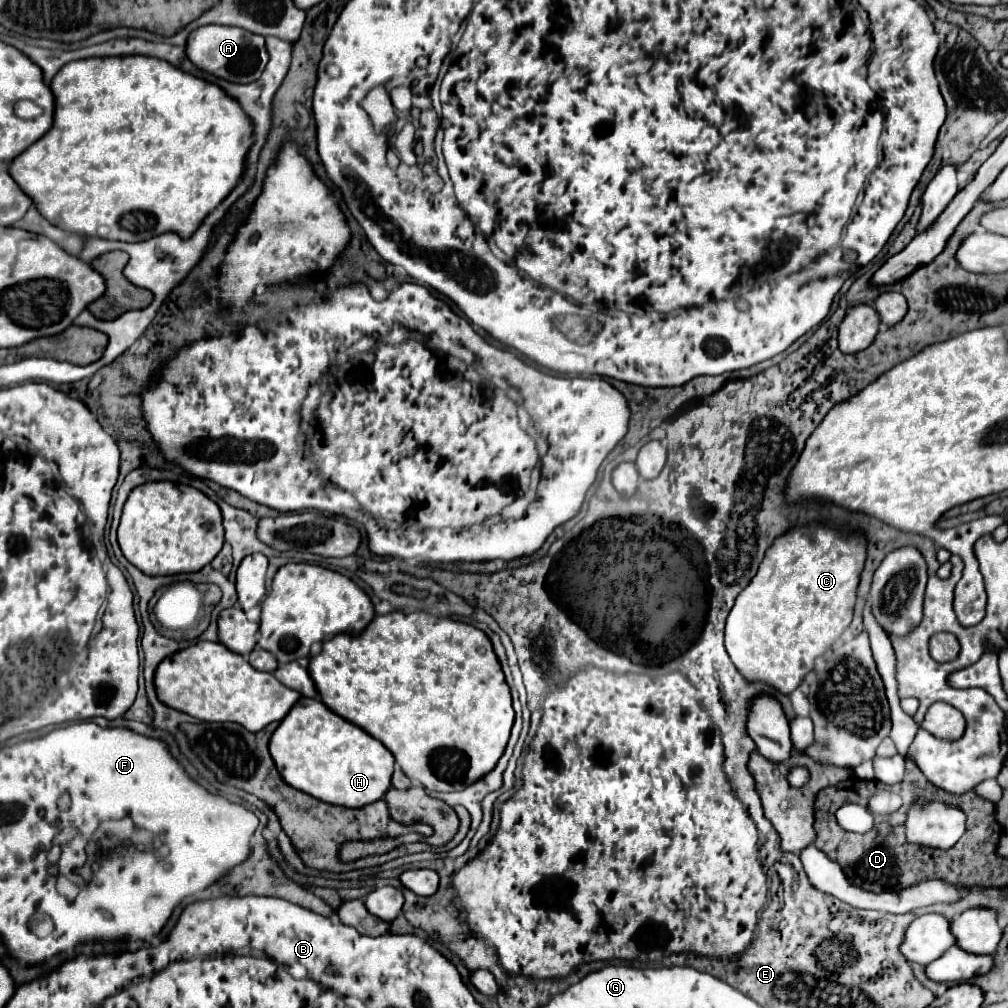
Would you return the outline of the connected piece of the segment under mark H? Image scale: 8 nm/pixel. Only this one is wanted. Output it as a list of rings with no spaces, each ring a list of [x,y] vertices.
[[[298,699],[272,733],[268,749],[288,785],[324,803],[356,809],[378,801],[390,789],[392,753],[354,723],[334,715],[318,699]]]

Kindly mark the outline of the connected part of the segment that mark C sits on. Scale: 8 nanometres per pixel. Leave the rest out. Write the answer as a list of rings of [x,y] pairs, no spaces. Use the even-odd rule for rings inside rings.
[[[808,523],[774,539],[758,567],[758,573],[736,597],[736,603],[726,619],[726,651],[748,681],[764,681],[790,695],[804,675],[812,671],[814,659],[824,655],[824,651],[852,621],[856,589],[866,561],[866,545],[868,539],[858,535],[858,531],[840,533],[824,523]]]

